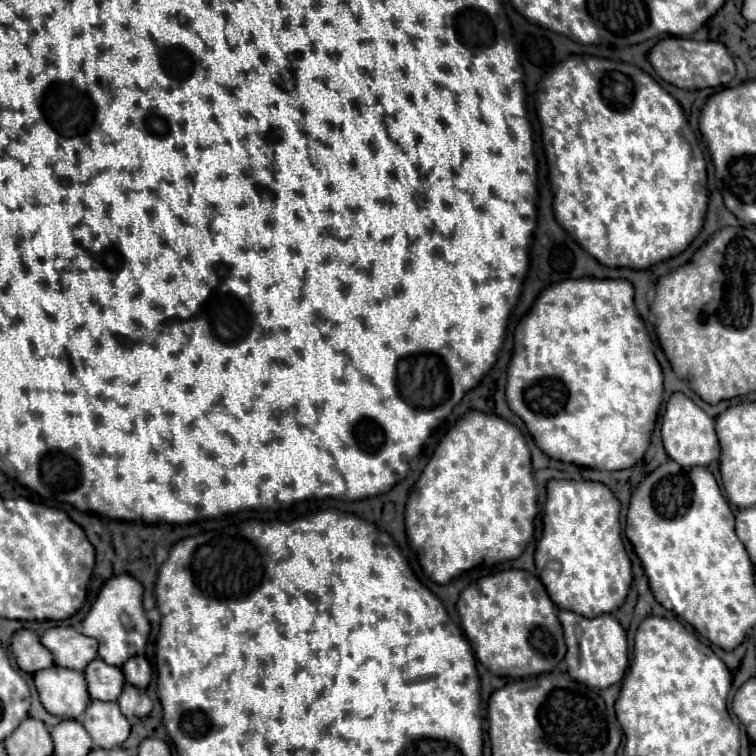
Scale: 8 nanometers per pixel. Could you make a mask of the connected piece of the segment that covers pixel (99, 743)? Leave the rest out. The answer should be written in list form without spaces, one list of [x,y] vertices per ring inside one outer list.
[[[91,701],[85,709],[81,719],[83,727],[91,735],[95,747],[113,749],[119,747],[131,731],[127,717],[119,711],[119,703],[105,703],[105,701]]]

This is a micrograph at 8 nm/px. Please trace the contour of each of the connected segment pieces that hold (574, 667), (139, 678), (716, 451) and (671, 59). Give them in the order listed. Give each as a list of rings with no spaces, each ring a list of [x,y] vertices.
[[[559,611],[559,621],[567,645],[567,655],[565,655],[567,671],[575,681],[587,685],[589,689],[607,689],[617,681],[621,681],[627,669],[627,637],[623,627],[613,615],[587,619],[573,611]]]
[[[131,657],[131,661],[127,661],[121,669],[123,669],[123,675],[125,675],[127,683],[131,683],[139,689],[145,689],[149,685],[151,667],[149,667],[145,657]]]
[[[679,391],[673,393],[667,401],[661,435],[663,435],[663,445],[665,445],[667,455],[683,467],[687,467],[687,465],[707,467],[709,463],[719,461],[719,457],[721,457],[719,441],[715,435],[715,419],[709,417],[701,407],[697,407],[687,395],[683,395]]]
[[[667,37],[649,51],[649,63],[663,81],[689,91],[705,87],[721,87],[721,85],[725,87],[735,77],[733,57],[727,51],[727,47],[719,41],[693,41],[681,37]]]

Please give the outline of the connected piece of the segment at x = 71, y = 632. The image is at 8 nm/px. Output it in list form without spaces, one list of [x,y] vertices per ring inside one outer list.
[[[51,627],[43,633],[41,641],[47,649],[51,649],[59,667],[83,671],[97,657],[97,641],[77,633],[73,627]]]

